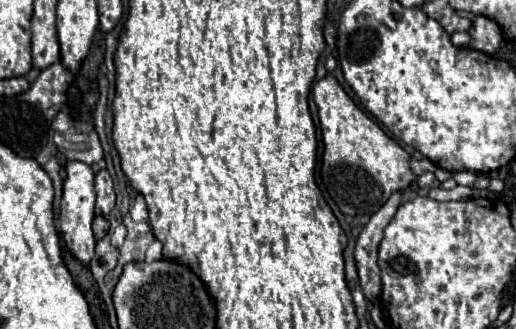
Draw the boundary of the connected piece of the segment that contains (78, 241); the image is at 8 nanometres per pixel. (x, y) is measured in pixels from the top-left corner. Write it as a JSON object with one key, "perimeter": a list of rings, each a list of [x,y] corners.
{"perimeter":[[[83,162],[67,164],[67,178],[63,182],[63,200],[61,200],[61,234],[65,240],[65,248],[71,256],[75,256],[81,264],[89,264],[95,256],[95,236],[91,230],[91,222],[95,218],[95,190],[93,190],[93,170]]]}

